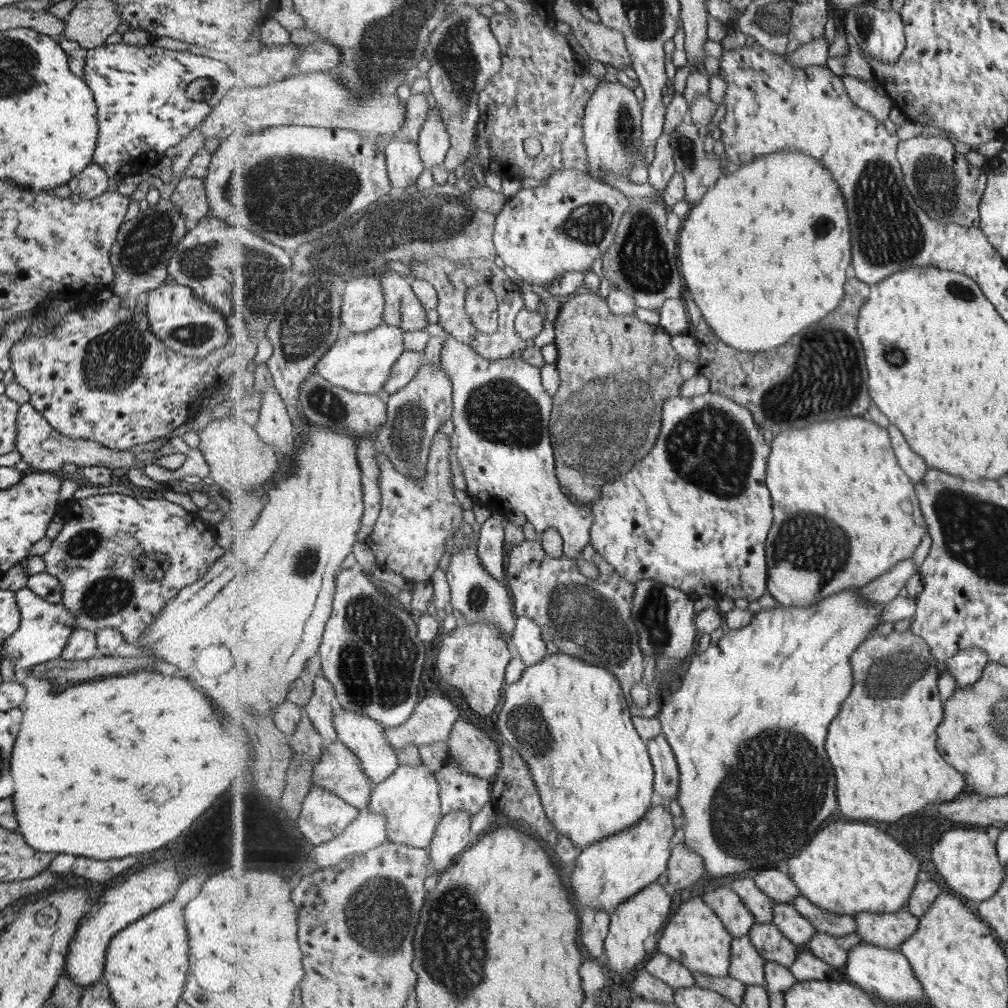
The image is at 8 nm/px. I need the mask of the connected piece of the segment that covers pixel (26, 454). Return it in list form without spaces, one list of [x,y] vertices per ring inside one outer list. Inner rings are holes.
[[[25,402],[18,408],[17,417],[15,418],[15,430],[17,430],[15,445],[13,445],[13,452],[17,452],[21,456],[20,461],[25,462],[32,472],[34,471],[52,471],[58,473],[59,469],[65,464],[74,464],[79,467],[99,466],[107,469],[139,467],[144,462],[145,457],[148,458],[148,463],[151,464],[159,457],[157,451],[146,456],[129,454],[127,451],[115,452],[109,450],[98,442],[92,440],[85,440],[82,438],[69,438],[56,432],[45,422],[45,418],[35,412],[31,408],[31,403]]]

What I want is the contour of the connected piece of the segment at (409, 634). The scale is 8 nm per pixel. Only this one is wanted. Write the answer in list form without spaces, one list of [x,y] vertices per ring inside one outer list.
[[[358,566],[339,571],[336,589],[334,611],[319,650],[323,676],[334,684],[339,704],[343,709],[369,715],[387,727],[401,726],[411,718],[419,704],[419,698],[423,696],[421,678],[427,644],[417,636],[420,634],[418,622],[413,620],[411,610],[399,606],[394,596],[385,592],[384,585],[377,588],[371,582],[369,574]]]

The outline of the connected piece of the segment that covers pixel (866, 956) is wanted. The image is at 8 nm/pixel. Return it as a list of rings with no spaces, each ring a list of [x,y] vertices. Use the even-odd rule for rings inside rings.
[[[869,943],[856,944],[845,967],[851,982],[872,994],[877,1000],[893,1002],[899,1006],[920,1006],[921,1000],[927,1000],[923,985],[916,977],[912,963],[899,948],[890,949]]]

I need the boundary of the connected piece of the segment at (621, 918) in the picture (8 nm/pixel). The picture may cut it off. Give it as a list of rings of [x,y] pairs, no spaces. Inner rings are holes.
[[[659,882],[641,890],[637,896],[629,898],[625,904],[619,905],[611,912],[610,930],[606,939],[607,970],[611,966],[611,970],[623,974],[645,962],[647,960],[645,940],[649,938],[655,941],[659,937],[665,922],[670,919],[669,912],[671,912],[671,896],[665,892],[665,888]]]

